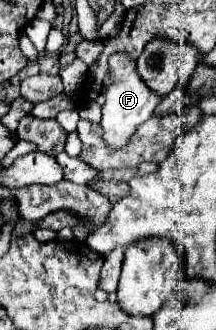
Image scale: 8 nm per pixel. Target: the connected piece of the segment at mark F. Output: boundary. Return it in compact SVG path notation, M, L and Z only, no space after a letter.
M114 54L110 58L110 76L112 76L112 86L106 90L104 98L104 106L102 106L102 140L106 144L108 150L118 150L118 148L124 148L130 138L134 136L134 132L138 130L138 126L142 122L146 122L154 108L158 106L158 102L162 100L162 96L154 94L152 90L148 90L138 72L136 72L136 66L130 62L130 56L128 54Z

